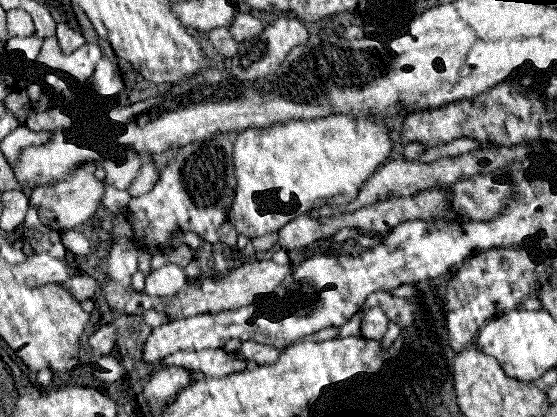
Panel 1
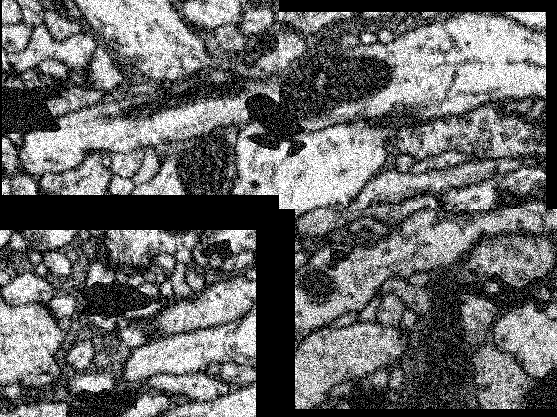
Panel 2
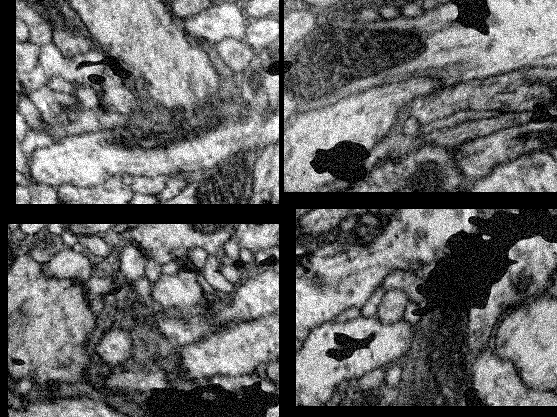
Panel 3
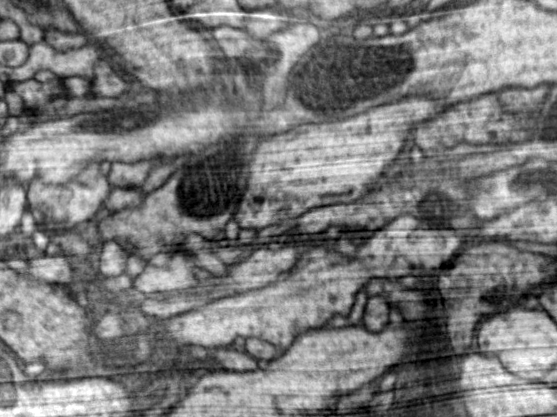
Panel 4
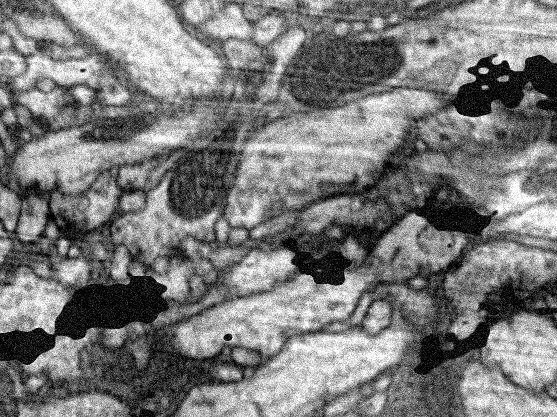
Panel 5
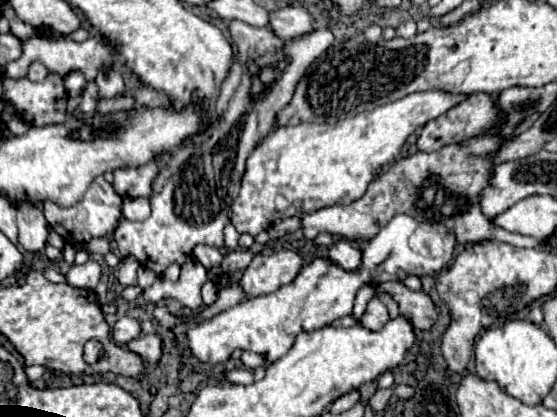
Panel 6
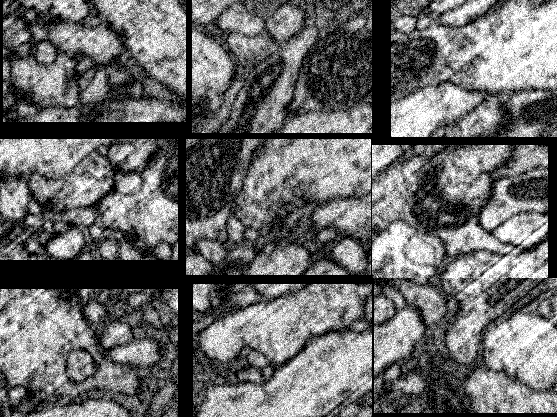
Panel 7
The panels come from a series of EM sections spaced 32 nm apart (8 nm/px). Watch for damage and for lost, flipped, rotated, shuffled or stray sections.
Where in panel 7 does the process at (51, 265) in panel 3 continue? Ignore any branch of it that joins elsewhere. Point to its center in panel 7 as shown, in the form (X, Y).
(65, 248)

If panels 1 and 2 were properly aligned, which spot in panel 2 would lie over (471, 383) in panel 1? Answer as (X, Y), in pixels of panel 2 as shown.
(489, 379)

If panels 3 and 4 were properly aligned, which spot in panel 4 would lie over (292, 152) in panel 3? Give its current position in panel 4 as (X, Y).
(299, 160)

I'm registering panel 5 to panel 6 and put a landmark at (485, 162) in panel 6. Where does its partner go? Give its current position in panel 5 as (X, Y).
(497, 171)

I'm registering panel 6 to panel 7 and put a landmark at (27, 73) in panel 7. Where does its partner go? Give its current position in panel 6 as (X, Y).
(17, 90)

